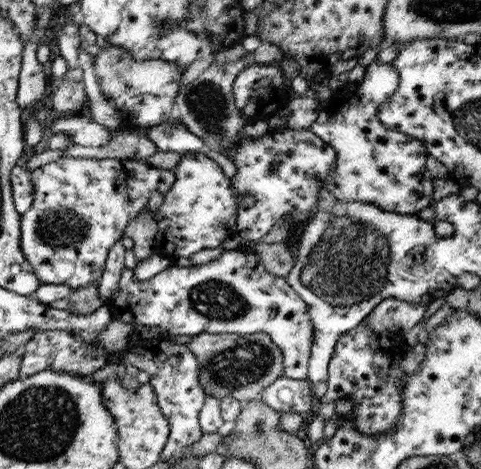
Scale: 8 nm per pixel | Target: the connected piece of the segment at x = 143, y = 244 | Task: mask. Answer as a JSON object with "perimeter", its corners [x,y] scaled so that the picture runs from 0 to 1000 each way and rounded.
{"perimeter":[[[306,441],[264,478],[256,505],[270,505],[279,514],[274,533],[289,559],[320,539],[318,522],[326,495],[328,475],[320,469],[320,454]]]}

